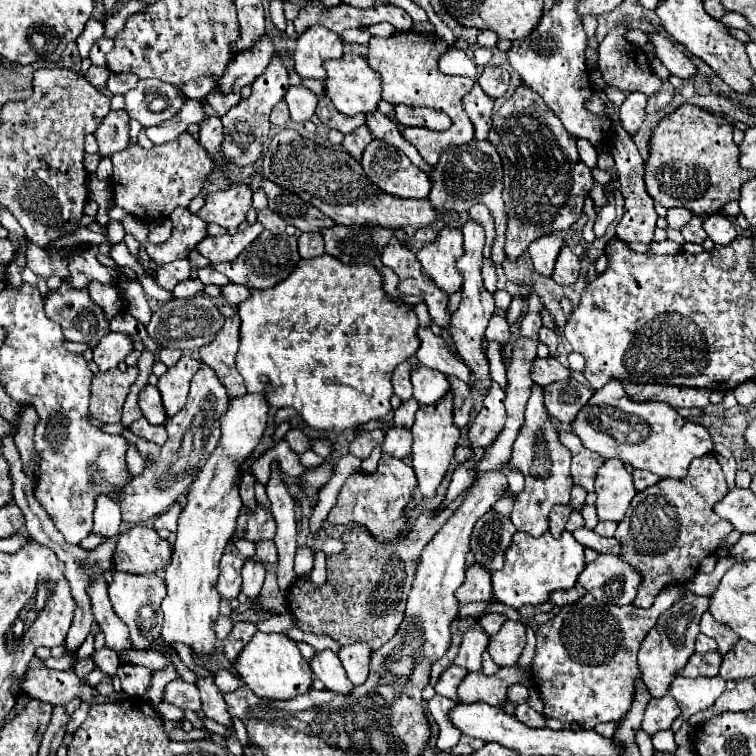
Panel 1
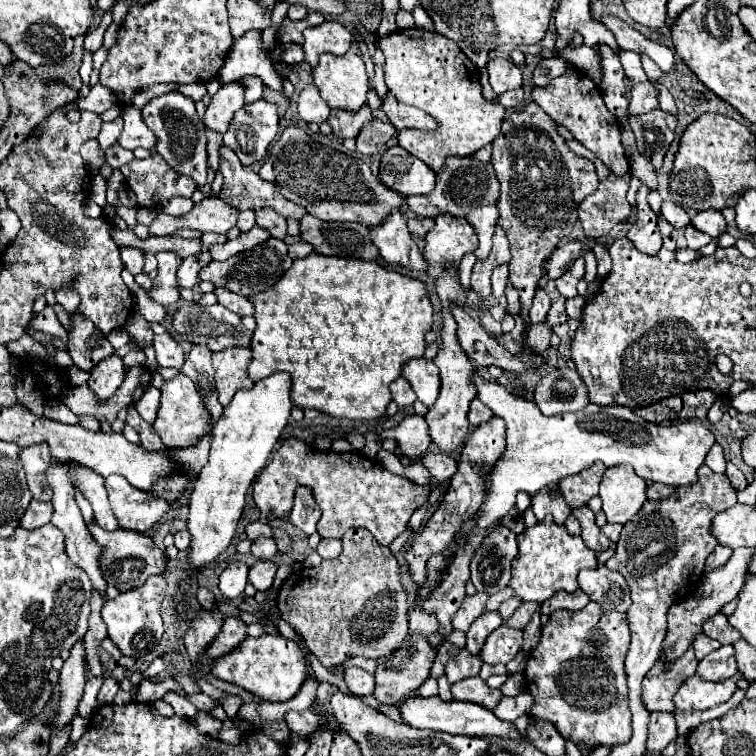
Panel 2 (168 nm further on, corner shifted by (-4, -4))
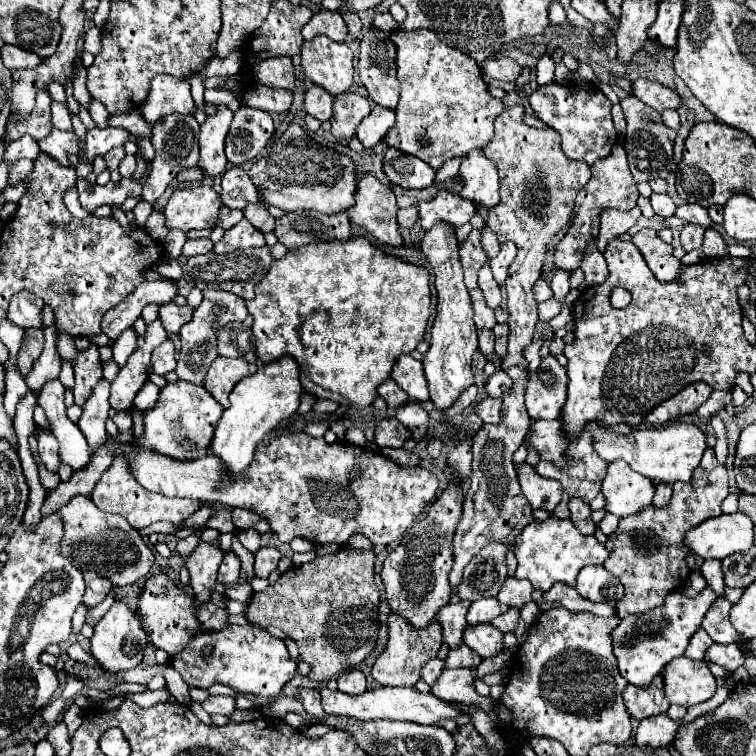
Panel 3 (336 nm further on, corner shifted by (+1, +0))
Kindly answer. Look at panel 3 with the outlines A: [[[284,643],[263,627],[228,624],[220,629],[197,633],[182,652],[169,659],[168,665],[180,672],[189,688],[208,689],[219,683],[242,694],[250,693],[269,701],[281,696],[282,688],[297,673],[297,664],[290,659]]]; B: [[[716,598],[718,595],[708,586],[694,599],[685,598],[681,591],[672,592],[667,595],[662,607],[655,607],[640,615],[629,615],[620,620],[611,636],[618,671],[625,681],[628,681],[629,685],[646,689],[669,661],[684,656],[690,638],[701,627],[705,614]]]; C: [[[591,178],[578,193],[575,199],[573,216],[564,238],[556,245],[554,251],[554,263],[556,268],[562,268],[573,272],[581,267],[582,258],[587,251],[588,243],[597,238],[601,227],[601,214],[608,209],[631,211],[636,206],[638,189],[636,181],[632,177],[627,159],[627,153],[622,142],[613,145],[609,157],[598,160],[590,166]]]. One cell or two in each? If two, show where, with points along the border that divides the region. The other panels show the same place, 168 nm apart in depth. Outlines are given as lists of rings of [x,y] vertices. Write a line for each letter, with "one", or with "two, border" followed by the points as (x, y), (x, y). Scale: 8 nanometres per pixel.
A: one
B: one
C: one

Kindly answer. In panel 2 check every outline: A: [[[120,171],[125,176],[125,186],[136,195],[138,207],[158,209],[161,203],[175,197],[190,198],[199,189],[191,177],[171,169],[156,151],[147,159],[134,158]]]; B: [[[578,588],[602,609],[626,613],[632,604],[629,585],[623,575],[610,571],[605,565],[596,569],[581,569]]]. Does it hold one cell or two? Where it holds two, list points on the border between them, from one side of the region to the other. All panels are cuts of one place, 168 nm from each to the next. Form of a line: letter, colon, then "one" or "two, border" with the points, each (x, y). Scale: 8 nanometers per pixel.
A: one
B: one

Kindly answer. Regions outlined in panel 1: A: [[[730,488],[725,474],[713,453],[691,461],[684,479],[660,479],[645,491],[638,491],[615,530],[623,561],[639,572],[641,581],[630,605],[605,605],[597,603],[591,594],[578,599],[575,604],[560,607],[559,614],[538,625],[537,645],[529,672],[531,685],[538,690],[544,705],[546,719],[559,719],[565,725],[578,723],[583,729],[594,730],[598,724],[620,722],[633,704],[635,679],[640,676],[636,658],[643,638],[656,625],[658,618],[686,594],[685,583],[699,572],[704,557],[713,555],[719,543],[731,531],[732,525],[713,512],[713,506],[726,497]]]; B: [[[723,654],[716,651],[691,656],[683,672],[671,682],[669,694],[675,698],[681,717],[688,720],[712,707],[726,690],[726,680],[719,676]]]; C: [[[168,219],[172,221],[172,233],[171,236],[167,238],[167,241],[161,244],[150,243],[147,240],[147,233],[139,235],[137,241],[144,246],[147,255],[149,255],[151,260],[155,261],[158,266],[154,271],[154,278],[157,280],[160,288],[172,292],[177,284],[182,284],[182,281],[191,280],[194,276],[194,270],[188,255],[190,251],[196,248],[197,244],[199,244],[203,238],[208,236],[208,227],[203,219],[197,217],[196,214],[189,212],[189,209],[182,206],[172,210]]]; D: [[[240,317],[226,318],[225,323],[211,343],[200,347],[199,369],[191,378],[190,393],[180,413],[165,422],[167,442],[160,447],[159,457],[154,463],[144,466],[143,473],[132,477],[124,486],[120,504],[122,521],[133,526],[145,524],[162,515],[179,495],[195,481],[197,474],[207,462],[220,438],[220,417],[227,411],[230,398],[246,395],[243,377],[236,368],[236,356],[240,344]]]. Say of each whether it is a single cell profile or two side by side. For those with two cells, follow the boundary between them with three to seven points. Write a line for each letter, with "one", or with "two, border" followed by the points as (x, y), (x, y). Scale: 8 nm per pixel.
A: two, border (683, 586), (664, 587), (649, 608), (630, 605)
B: two, border (718, 675), (698, 676), (678, 676)
C: two, border (187, 258), (175, 259), (158, 267)
D: two, border (200, 360), (213, 369), (215, 376), (229, 398)

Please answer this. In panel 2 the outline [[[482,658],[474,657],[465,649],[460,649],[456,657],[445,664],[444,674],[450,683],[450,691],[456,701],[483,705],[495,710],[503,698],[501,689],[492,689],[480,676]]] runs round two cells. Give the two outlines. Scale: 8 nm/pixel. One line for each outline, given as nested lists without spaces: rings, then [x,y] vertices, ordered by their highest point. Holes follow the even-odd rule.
[[[461,648],[460,653],[445,664],[444,674],[450,685],[454,685],[468,677],[480,676],[481,666],[482,658],[480,656],[474,657],[467,650]]]
[[[481,676],[458,681],[456,684],[450,685],[450,691],[456,701],[483,705],[484,708],[491,710],[495,710],[495,706],[504,696],[501,689],[492,689]]]

